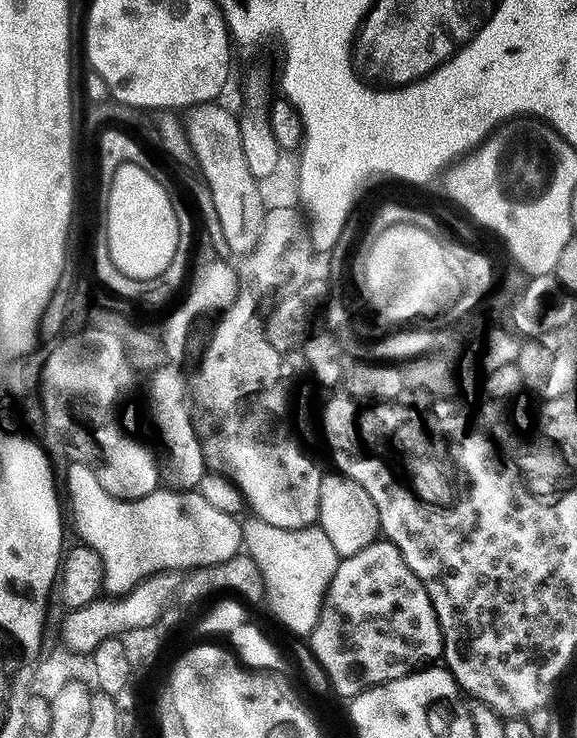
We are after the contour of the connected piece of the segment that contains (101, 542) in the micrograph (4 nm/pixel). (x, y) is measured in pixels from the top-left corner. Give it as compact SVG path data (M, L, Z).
M91 464L81 465L77 482L84 488L93 488L104 500L74 501L70 524L79 543L93 548L98 558L102 558L104 592L109 597L123 596L148 576L156 576L159 572L183 573L208 568L211 564L228 561L243 549L241 521L215 509L199 490L161 486L137 500L123 500L102 486Z

